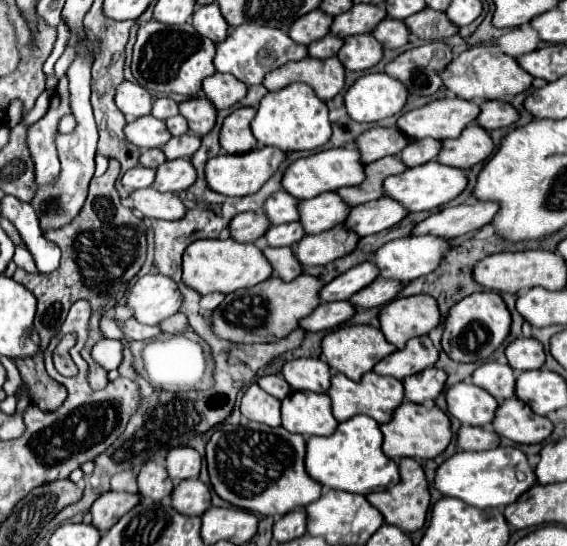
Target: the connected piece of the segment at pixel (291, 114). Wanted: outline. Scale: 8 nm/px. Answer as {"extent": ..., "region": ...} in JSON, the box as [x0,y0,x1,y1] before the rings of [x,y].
{"extent":[251,83,331,151],"region":[[[293,83],[279,91],[267,93],[251,123],[251,131],[261,145],[279,147],[281,151],[313,151],[323,147],[331,137],[329,109],[315,91],[305,83]]]}

